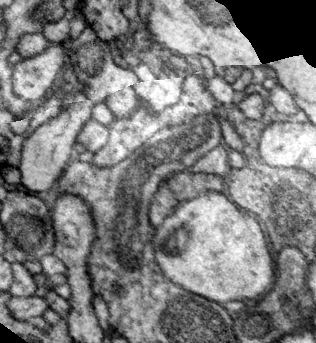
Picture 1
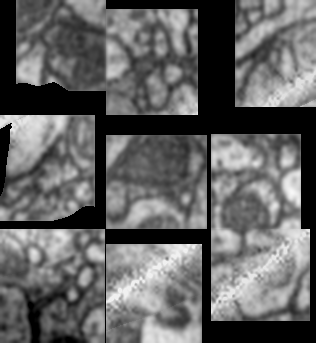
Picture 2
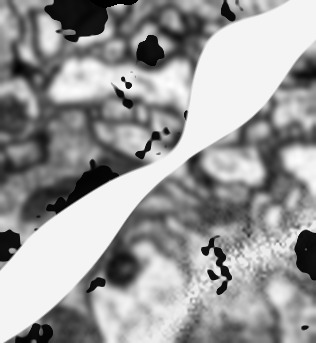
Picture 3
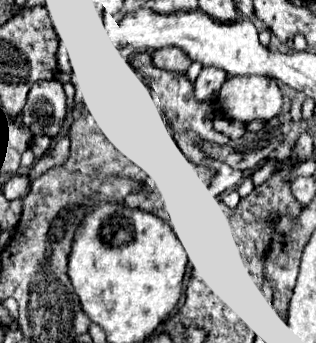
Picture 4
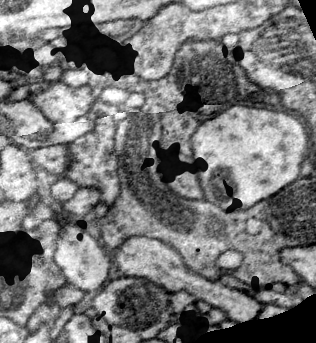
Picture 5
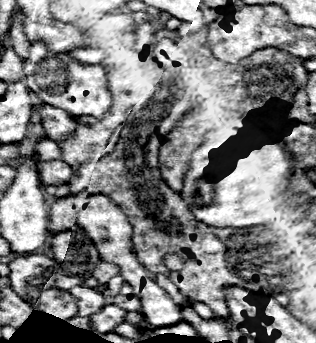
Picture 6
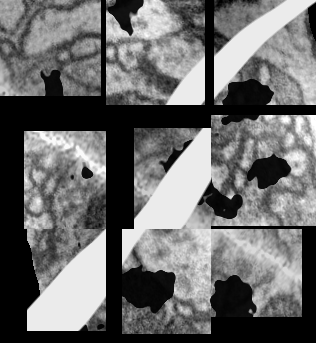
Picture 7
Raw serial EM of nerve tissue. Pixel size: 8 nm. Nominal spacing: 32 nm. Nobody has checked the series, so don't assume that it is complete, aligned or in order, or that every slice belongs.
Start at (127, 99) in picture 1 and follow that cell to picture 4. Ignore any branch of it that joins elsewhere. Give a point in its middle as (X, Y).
(209, 84)

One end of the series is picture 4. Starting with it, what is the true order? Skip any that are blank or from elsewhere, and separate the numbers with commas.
4, 7, 3, 1, 6, 5, 2

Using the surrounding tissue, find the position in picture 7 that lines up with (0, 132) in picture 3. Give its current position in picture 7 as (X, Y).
(31, 149)

